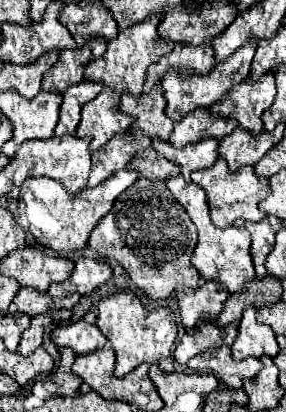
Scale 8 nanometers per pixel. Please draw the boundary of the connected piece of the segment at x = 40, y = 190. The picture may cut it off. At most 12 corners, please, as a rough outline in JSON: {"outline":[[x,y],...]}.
{"outline":[[123,169],[71,195],[49,177],[21,185],[19,217],[41,247],[81,251],[117,195]]}

